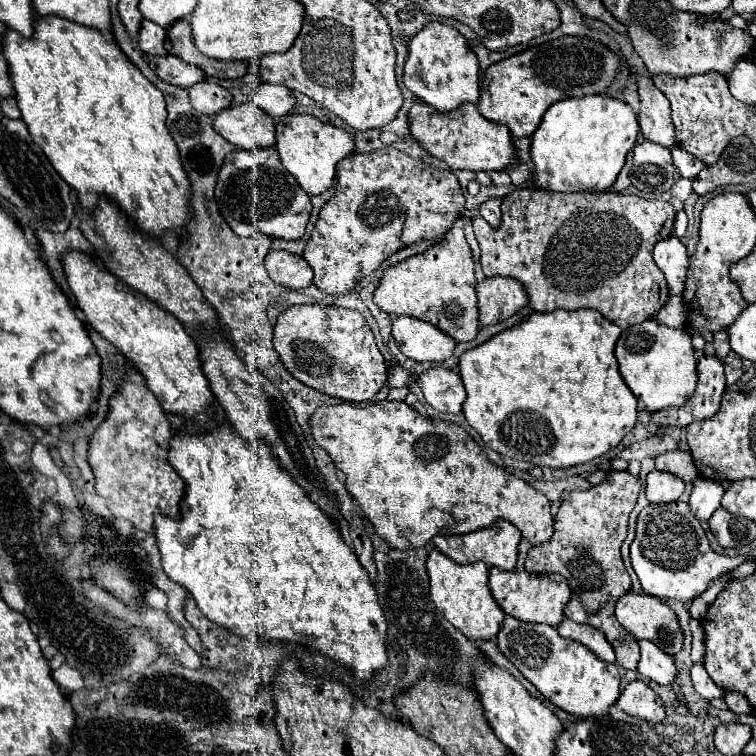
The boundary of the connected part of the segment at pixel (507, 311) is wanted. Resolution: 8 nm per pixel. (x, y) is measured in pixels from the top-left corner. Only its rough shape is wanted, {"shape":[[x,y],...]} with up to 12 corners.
{"shape":[[514,278],[476,284],[480,324],[508,320],[528,304]]}

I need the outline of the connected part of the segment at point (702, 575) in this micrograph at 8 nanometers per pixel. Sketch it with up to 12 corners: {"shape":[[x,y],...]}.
{"shape":[[688,502],[648,504],[630,558],[646,594],[694,600],[748,560]]}

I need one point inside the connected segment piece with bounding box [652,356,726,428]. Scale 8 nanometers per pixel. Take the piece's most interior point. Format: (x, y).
(711, 381)

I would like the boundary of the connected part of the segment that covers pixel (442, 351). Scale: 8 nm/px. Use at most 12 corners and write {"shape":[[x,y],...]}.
{"shape":[[408,316],[394,318],[400,352],[416,362],[444,362],[456,340]]}

